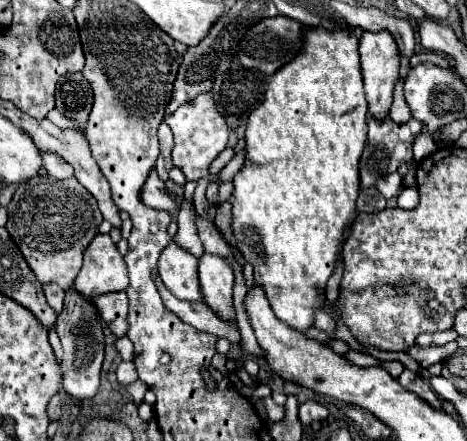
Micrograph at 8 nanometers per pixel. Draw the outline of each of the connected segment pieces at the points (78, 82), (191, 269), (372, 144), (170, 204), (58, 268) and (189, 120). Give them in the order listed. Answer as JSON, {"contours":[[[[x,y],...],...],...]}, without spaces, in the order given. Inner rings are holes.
{"contours":[[[[81,73],[63,75],[57,83],[55,99],[55,109],[59,109],[65,117],[75,121],[77,129],[83,131],[93,107],[93,91],[87,79]]],[[[175,243],[159,257],[159,275],[165,287],[183,301],[201,301],[201,285],[197,283],[197,257],[179,249]]],[[[369,119],[367,127],[369,127],[367,145],[365,145],[361,161],[359,161],[359,179],[361,179],[361,187],[363,189],[365,187],[373,187],[377,183],[377,179],[381,179],[383,175],[395,173],[401,163],[413,161],[413,151],[411,151],[413,141],[411,139],[421,131],[421,121],[411,119],[407,123],[395,123],[391,119],[387,119],[387,121]],[[411,127],[413,127],[413,135],[411,135]]],[[[155,169],[151,171],[149,179],[145,181],[145,187],[141,191],[141,199],[143,199],[145,205],[149,205],[153,209],[169,211],[171,215],[179,213],[179,209],[181,209],[181,201],[177,201],[177,199],[173,199],[169,195],[169,191],[165,189],[165,183],[157,177],[157,171]]],[[[37,175],[17,185],[7,211],[9,219],[5,229],[23,253],[35,279],[43,287],[49,283],[57,283],[61,289],[73,287],[81,269],[83,251],[103,221],[93,195],[75,177],[59,181],[51,179],[51,175]]],[[[203,93],[195,97],[191,103],[179,107],[173,115],[167,115],[167,123],[175,135],[173,147],[173,165],[183,171],[187,181],[199,181],[207,177],[209,163],[227,147],[227,123],[223,115],[217,111],[213,95]]]]}

